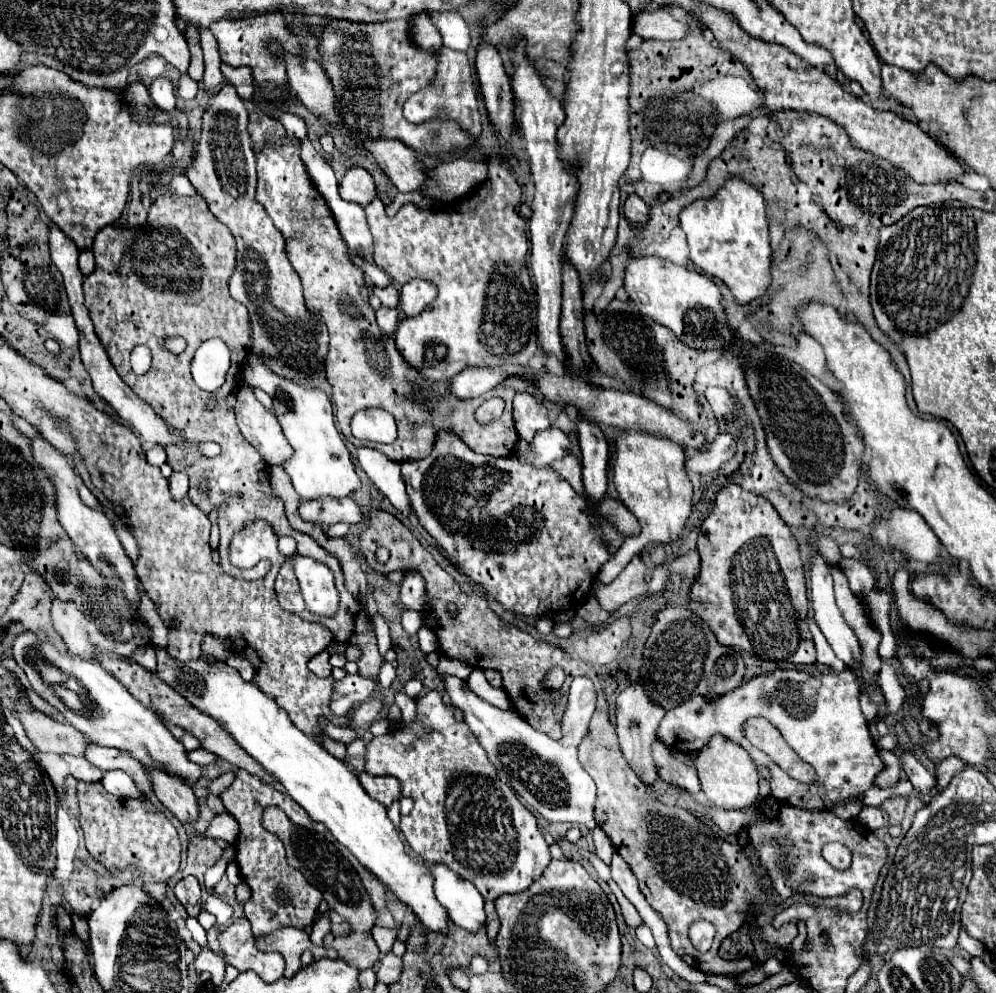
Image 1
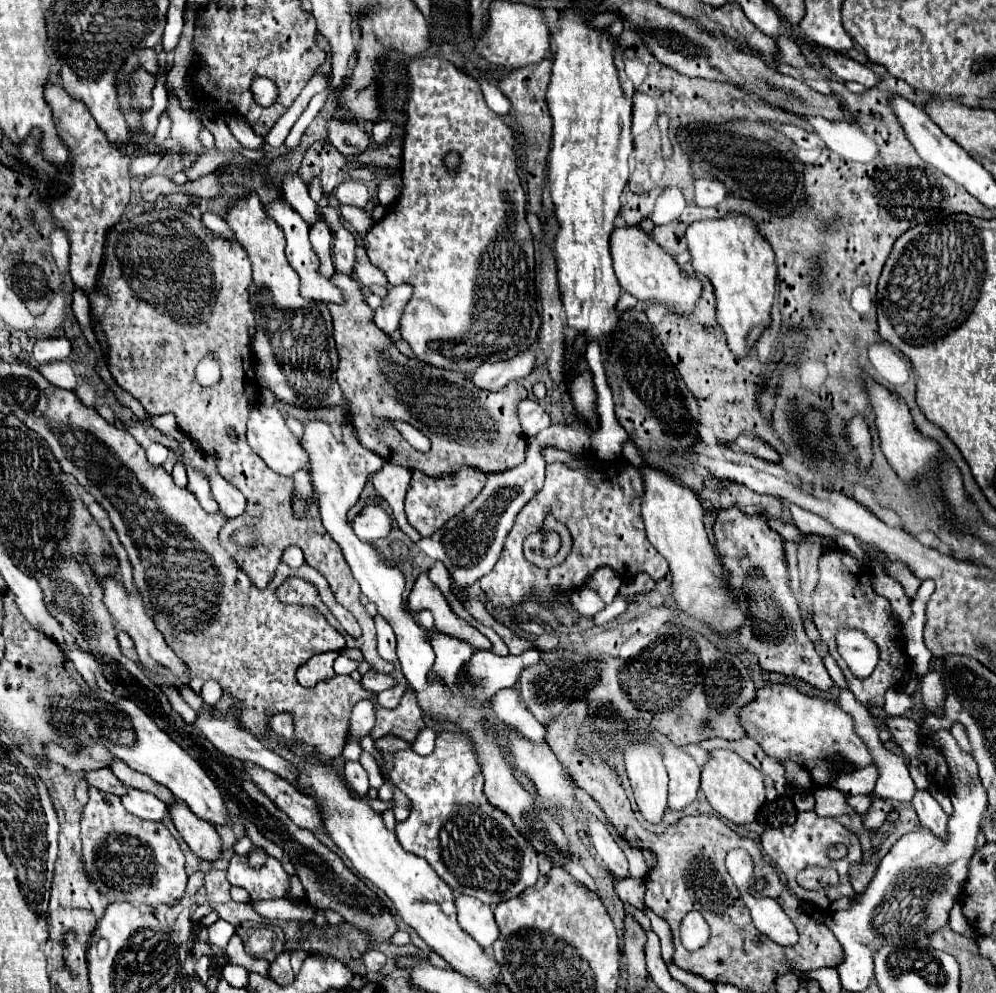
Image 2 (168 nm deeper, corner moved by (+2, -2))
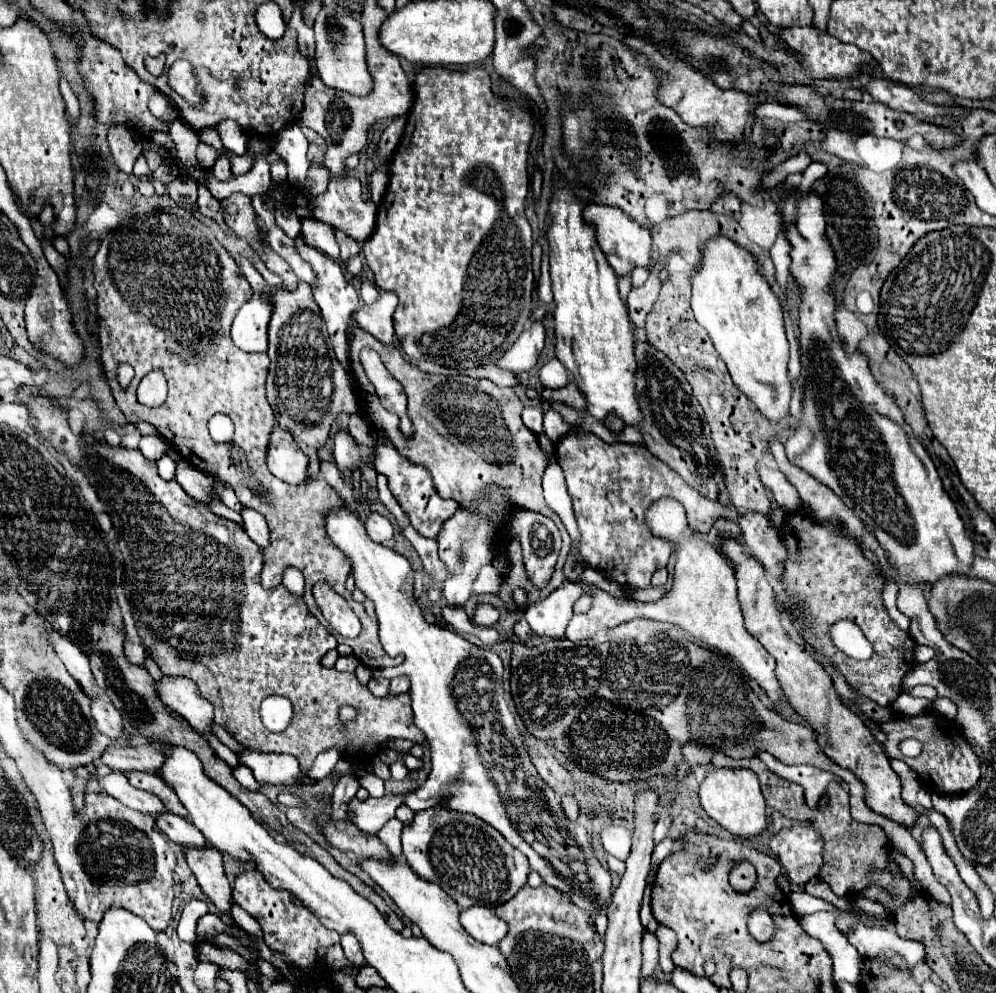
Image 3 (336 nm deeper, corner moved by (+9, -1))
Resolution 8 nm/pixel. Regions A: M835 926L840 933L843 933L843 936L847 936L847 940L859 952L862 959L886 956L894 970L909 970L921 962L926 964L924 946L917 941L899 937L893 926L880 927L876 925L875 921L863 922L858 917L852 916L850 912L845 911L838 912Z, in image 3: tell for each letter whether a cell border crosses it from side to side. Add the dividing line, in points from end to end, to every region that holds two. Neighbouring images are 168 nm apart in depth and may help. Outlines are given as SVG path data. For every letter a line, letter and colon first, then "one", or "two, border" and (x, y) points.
A: one

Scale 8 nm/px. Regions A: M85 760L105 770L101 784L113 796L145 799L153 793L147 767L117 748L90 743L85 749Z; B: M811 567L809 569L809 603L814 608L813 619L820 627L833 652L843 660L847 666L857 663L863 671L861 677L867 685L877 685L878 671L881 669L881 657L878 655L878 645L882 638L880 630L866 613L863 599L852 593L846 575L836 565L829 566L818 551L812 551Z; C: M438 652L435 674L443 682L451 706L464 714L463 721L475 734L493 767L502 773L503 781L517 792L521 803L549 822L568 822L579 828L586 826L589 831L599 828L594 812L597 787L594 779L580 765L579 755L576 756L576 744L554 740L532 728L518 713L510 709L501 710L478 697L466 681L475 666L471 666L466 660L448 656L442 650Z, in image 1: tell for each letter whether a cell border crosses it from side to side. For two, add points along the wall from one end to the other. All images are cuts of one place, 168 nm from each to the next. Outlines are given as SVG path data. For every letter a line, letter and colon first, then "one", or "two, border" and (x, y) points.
A: two, border (105, 771), (120, 769), (146, 795)
B: two, border (829, 566), (835, 603), (858, 641), (860, 649), (858, 662)
C: two, border (440, 678), (446, 675), (454, 675), (466, 682)

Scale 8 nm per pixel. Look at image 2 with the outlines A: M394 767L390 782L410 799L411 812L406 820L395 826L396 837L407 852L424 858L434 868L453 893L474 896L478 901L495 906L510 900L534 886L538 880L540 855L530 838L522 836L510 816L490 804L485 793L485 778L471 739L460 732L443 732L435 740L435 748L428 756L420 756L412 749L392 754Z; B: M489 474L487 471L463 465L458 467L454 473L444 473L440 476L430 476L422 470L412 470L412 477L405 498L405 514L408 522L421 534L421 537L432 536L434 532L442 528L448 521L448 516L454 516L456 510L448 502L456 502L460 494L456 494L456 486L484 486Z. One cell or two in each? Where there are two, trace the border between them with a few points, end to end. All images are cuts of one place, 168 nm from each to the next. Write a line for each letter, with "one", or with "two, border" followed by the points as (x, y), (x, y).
A: one
B: one

